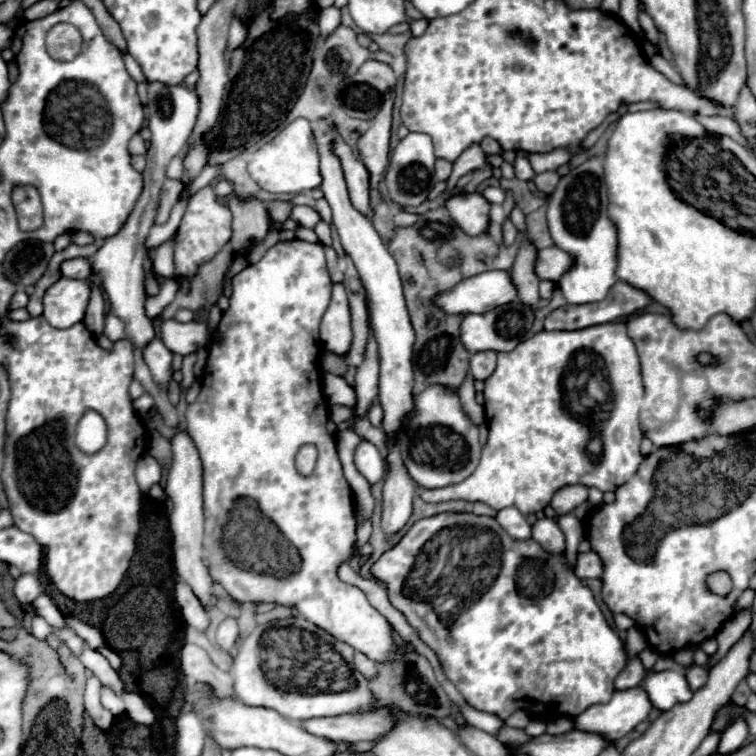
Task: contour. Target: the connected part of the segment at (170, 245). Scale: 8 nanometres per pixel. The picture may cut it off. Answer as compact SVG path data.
M175 235L165 241L163 245L157 247L157 253L155 253L155 273L163 275L163 277L169 277L169 279L175 279L175 281L183 281L185 277L179 277L175 273L175 261L173 261L173 251L175 251Z

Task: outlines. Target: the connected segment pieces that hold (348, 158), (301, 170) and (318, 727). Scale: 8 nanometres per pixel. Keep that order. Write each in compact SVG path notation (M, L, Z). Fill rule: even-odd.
M335 137L331 147L333 147L333 153L341 161L341 167L343 167L343 173L345 173L345 181L347 181L347 187L349 187L351 203L361 213L371 215L373 207L369 203L369 173L367 173L365 165L355 157L353 149L341 137Z
M295 119L289 123L273 141L253 153L247 171L259 183L259 187L271 193L303 193L319 187L319 151L311 123L307 119Z
M377 711L373 715L339 715L323 719L305 719L301 721L303 729L321 735L333 741L371 741L377 735L383 735L391 727L391 717L387 711Z

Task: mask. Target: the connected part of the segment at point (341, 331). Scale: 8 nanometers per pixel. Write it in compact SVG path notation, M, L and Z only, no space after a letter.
M333 285L333 297L331 303L323 315L321 321L321 343L323 349L329 349L331 353L345 357L351 349L351 325L349 325L349 305L343 285Z

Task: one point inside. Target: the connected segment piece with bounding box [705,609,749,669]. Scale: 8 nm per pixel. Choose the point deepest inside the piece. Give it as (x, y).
(735, 628)

